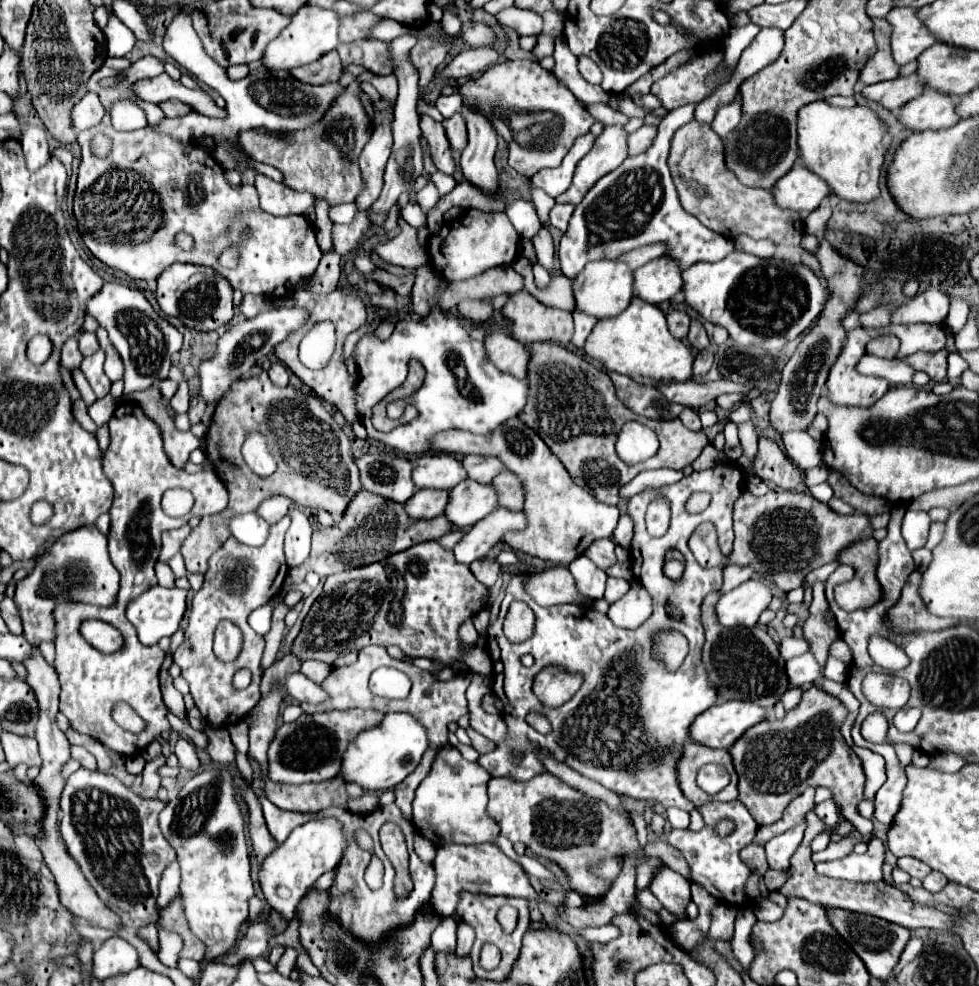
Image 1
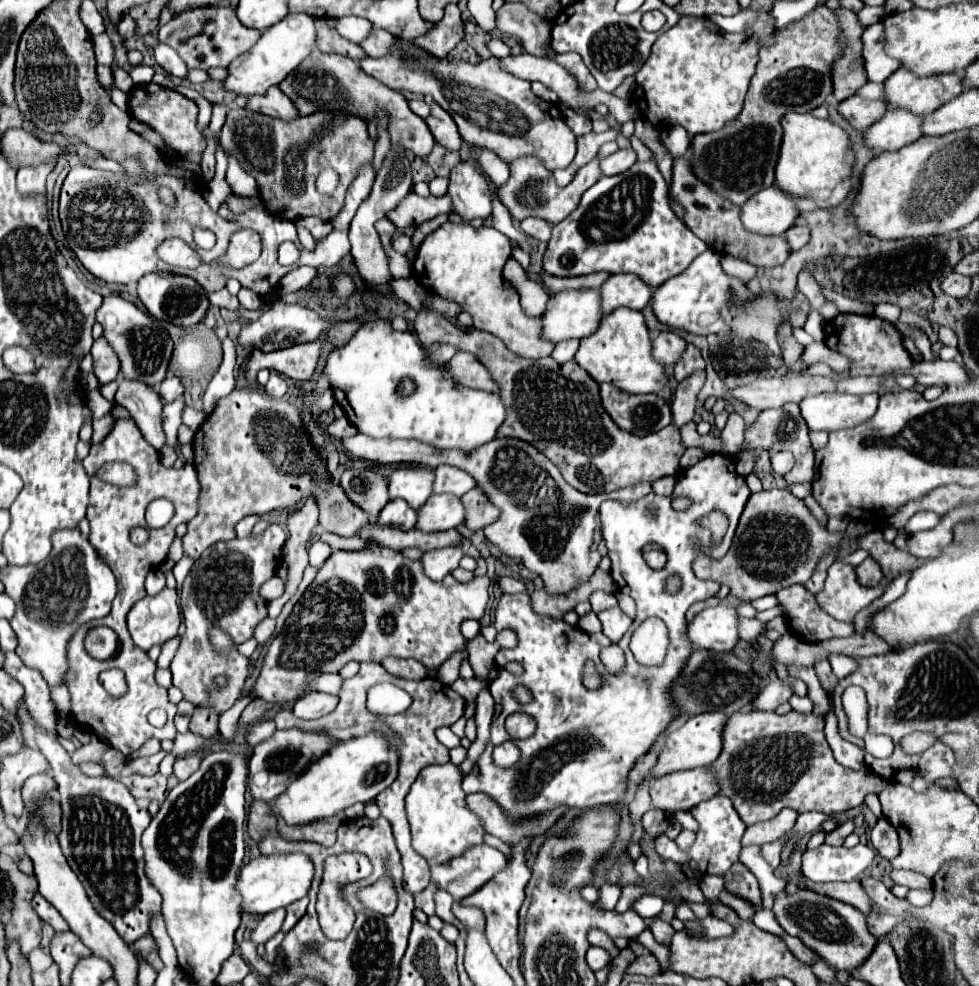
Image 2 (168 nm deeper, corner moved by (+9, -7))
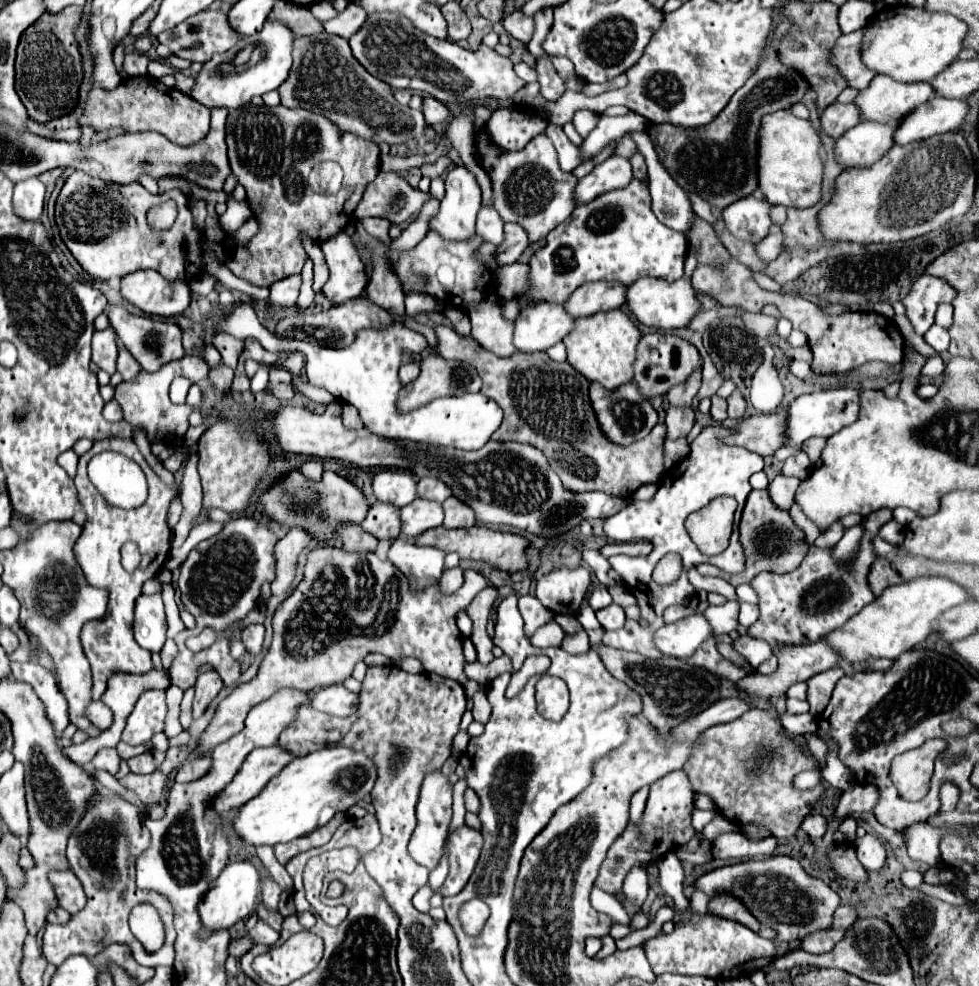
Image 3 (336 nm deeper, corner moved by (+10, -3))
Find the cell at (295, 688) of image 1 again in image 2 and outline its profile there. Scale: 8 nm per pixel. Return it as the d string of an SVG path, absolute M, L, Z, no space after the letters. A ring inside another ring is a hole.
M306 691L302 697L298 697L294 701L292 711L300 719L318 719L318 717L334 711L336 705L338 705L338 697L336 695Z

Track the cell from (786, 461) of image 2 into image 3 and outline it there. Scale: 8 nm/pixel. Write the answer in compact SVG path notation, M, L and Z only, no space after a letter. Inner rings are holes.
M801 451L797 453L795 457L789 457L783 465L783 475L791 475L791 477L797 477L797 479L807 479L809 477L809 471L811 471L811 461L809 457Z

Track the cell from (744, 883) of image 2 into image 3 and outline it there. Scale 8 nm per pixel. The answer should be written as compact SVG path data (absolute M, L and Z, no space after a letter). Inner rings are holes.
M717 895L709 901L709 909L707 911L713 911L713 915L721 915L725 919L733 919L745 927L749 927L751 931L759 933L759 921L745 909L745 905L731 897L731 895Z

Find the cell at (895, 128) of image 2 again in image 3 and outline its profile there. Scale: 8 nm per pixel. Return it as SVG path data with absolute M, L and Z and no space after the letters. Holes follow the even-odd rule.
M861 121L835 141L835 159L843 167L871 167L893 143L893 125Z

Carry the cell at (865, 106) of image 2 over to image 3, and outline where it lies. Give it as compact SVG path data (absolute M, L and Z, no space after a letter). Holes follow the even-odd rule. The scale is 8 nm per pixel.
M833 103L821 113L821 129L833 139L839 139L845 131L855 127L859 121L861 121L861 113L853 103L849 105Z

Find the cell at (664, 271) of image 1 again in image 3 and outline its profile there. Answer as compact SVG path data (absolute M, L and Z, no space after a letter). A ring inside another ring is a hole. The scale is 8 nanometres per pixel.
M595 281L595 283L585 283L577 287L563 307L573 315L575 319L579 317L589 317L599 311L611 311L617 309L625 303L625 285L621 283L609 283L609 281Z

